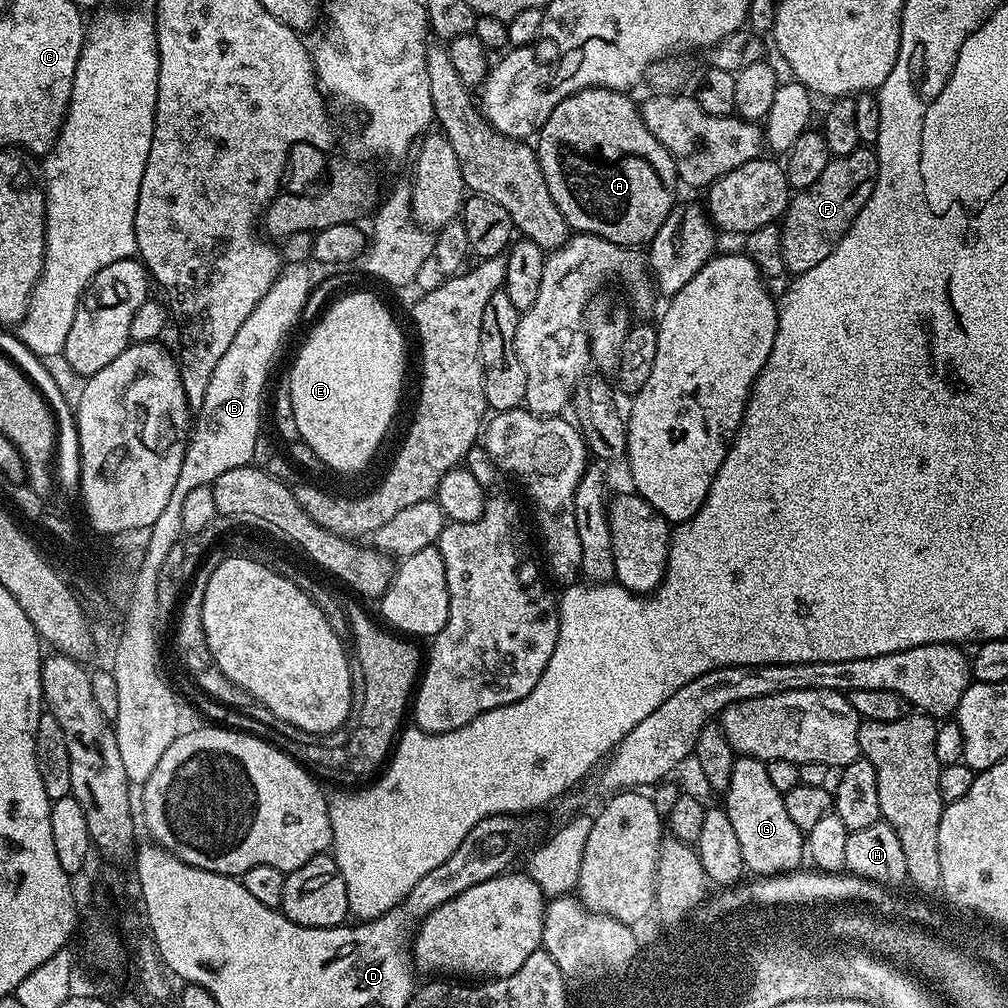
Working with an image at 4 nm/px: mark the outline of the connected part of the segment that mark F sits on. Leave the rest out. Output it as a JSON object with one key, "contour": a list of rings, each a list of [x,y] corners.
{"contour":[[[861,146],[850,154],[829,159],[822,178],[808,188],[799,189],[789,199],[780,224],[782,258],[789,273],[799,274],[818,266],[826,254],[838,246],[854,218],[866,206],[878,178],[878,162],[871,147]]]}

